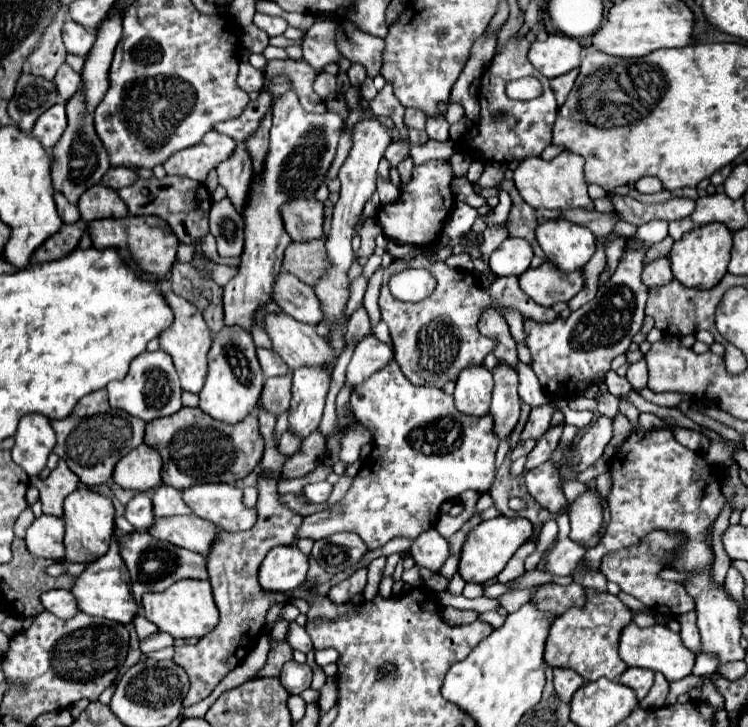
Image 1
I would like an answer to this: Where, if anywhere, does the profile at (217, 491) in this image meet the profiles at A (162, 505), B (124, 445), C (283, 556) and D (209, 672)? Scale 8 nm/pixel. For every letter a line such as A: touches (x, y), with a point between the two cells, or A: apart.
A: touches (185, 502)
B: apart
C: apart
D: touches (244, 530)

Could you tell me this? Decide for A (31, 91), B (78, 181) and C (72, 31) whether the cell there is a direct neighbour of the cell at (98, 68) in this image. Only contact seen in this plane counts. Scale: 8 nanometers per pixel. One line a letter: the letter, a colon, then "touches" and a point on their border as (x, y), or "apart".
A: apart
B: touches (85, 105)
C: touches (91, 47)

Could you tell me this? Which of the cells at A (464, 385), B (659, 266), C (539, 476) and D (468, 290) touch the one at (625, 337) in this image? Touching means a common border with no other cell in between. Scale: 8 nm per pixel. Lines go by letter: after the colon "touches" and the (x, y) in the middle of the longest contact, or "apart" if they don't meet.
A: apart
B: touches (641, 277)
C: apart
D: touches (541, 322)

